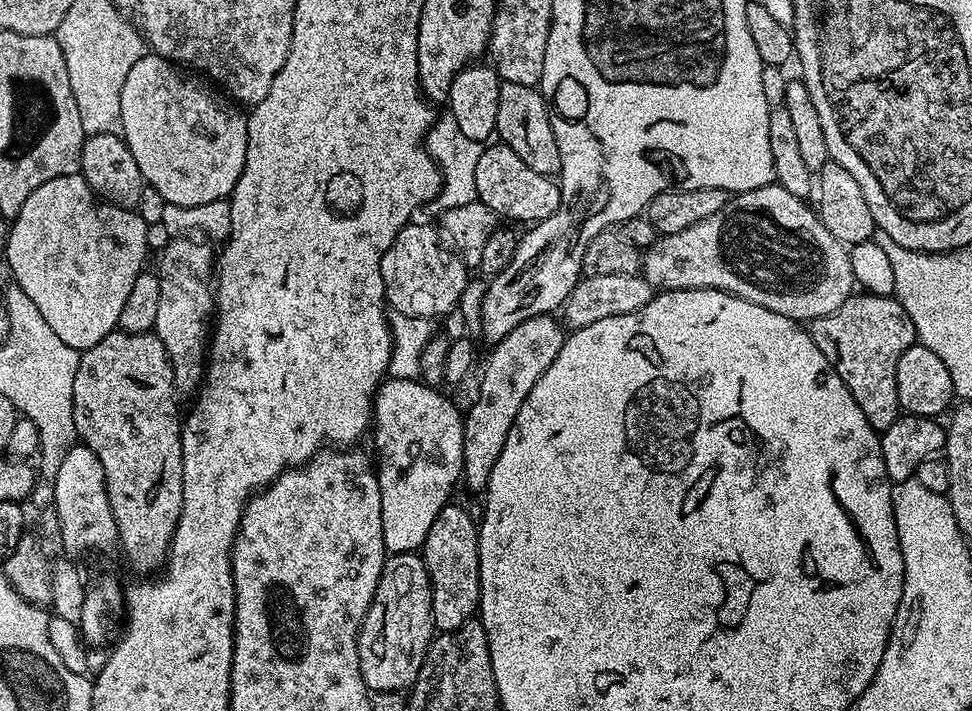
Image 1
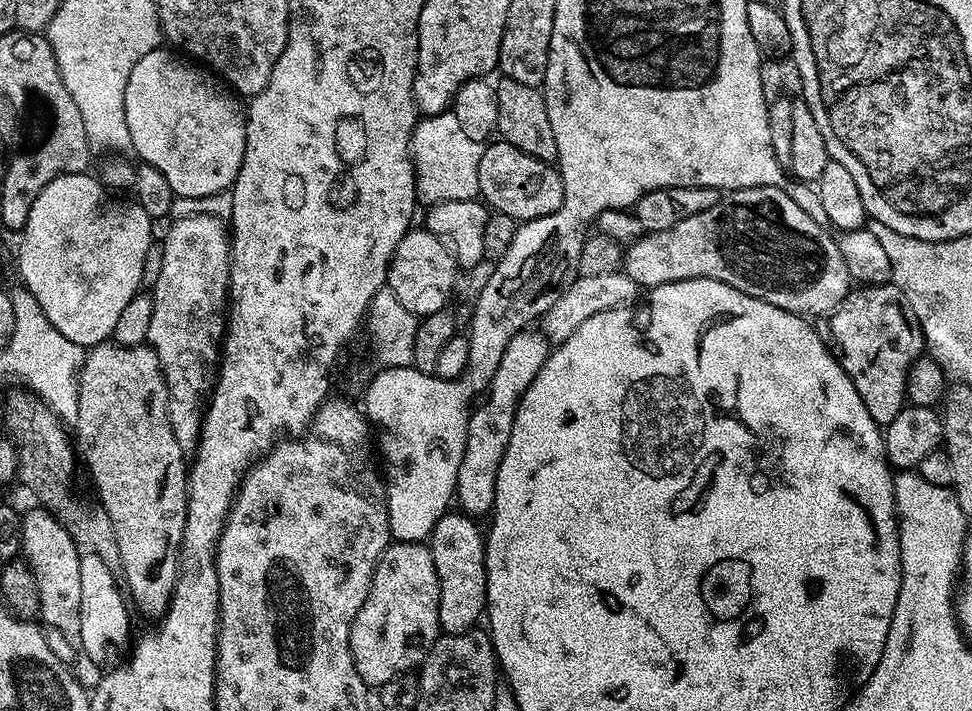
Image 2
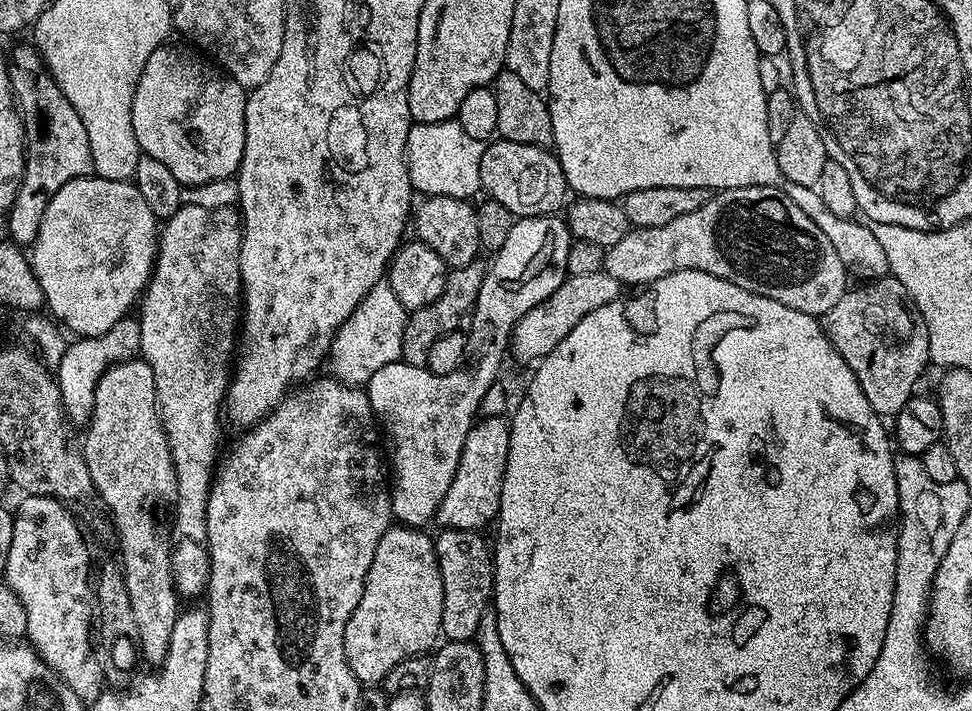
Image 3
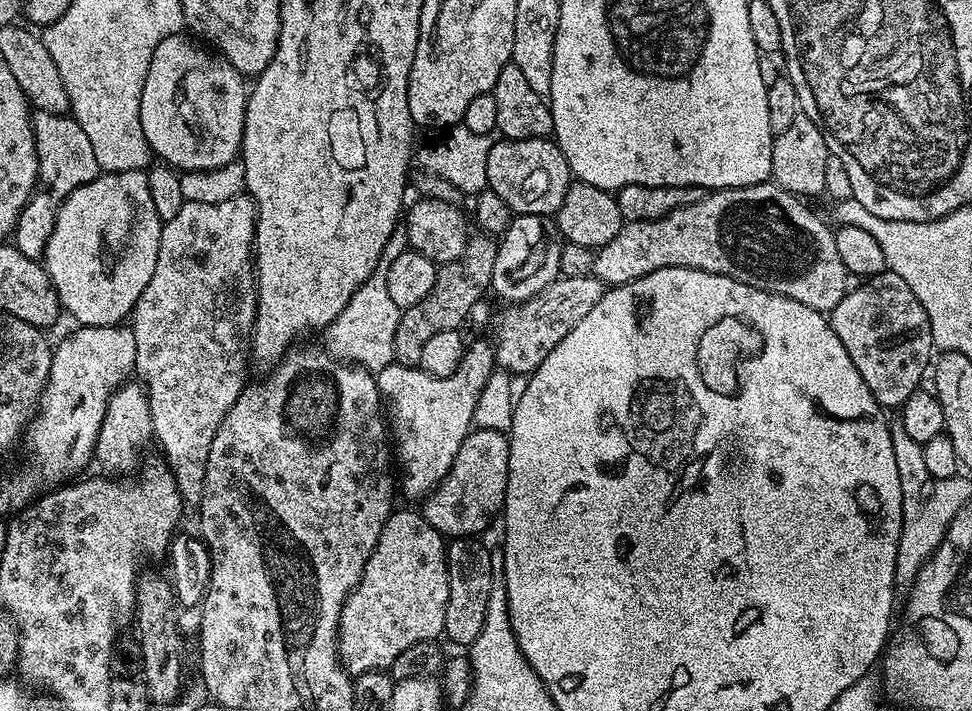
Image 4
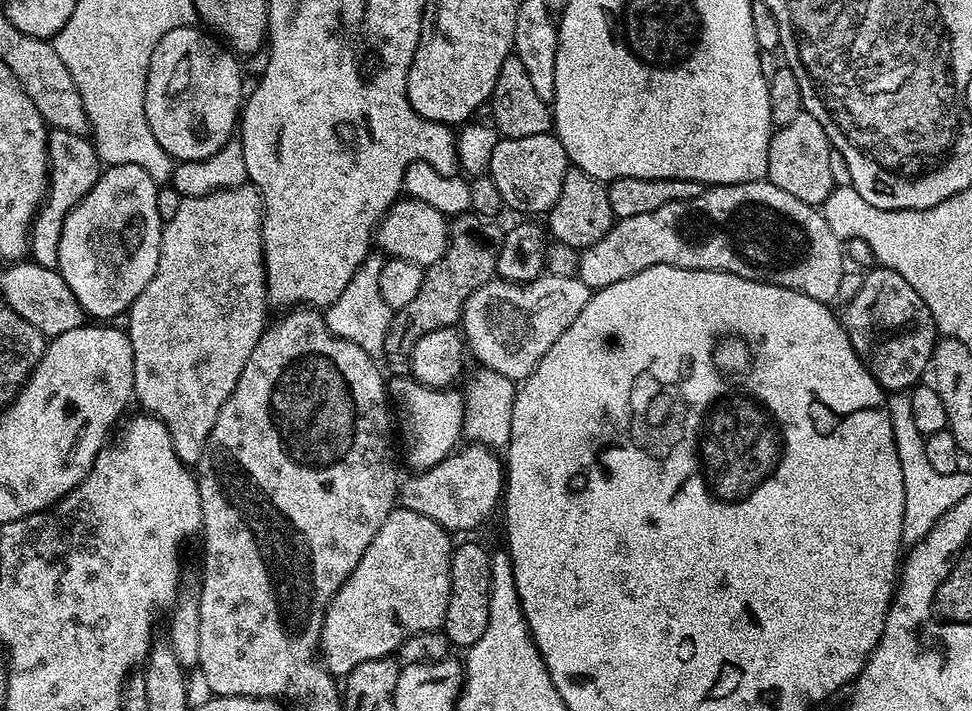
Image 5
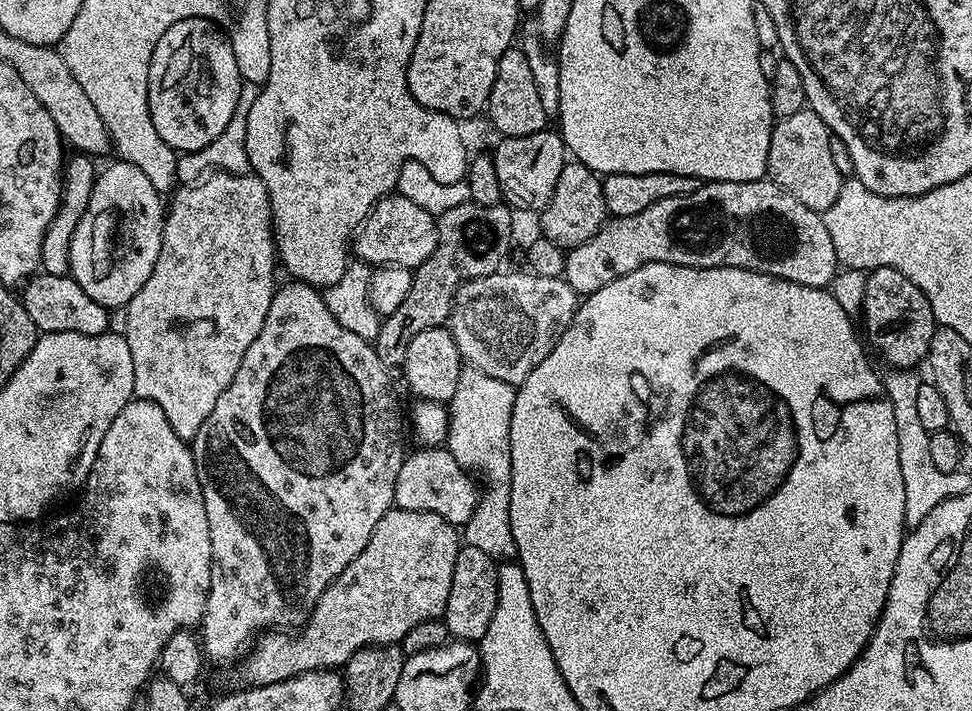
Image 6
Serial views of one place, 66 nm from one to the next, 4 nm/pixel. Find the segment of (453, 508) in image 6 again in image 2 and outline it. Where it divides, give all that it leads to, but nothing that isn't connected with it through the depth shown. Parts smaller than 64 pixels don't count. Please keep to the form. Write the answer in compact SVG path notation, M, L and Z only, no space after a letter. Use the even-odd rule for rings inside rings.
M520 330L514 338L510 338L510 346L506 346L502 362L498 362L498 370L494 370L494 378L487 386L488 401L481 408L473 407L468 418L466 450L462 454L462 466L458 466L454 497L459 511L473 518L487 517L491 513L498 482L498 466L502 466L502 458L510 442L516 407L520 405L520 398L530 382L534 382L538 370L542 370L542 366L548 361L549 355L550 345L543 331Z

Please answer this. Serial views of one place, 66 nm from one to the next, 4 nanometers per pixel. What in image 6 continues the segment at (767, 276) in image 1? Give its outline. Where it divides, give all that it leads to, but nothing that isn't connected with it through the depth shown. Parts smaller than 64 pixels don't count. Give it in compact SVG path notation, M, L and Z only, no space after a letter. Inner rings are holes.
M768 178L750 182L704 182L694 194L662 198L662 202L646 206L642 214L613 216L602 225L598 234L594 234L594 238L590 238L590 242L582 242L582 246L567 249L562 279L581 297L586 297L647 264L677 264L691 268L741 268L815 288L828 288L838 271L834 244L830 242L823 215L802 206L798 198L794 198Z

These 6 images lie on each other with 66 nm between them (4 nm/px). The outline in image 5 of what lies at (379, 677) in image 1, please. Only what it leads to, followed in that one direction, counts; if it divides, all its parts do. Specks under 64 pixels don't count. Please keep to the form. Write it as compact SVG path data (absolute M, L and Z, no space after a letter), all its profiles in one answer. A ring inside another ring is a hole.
M403 506L392 509L386 522L378 526L374 542L366 546L366 554L358 558L358 566L354 566L324 611L318 656L330 675L345 678L354 670L354 666L362 662L392 656L402 646L402 642L406 642L406 638L443 629L446 606L450 602L453 547L454 540L448 529L438 526L434 518L426 518L426 514L414 514L414 510Z

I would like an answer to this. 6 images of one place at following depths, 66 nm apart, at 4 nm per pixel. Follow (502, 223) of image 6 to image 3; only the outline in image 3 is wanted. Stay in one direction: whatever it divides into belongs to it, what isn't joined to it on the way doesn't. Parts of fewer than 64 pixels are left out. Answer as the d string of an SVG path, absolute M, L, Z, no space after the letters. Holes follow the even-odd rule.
M480 262L468 264L465 268L453 268L444 277L444 289L434 302L421 308L414 308L408 312L408 321L405 324L405 334L402 336L402 350L400 359L410 366L427 368L430 358L430 348L442 334L461 331L466 317L476 305L478 290L484 281L485 265Z

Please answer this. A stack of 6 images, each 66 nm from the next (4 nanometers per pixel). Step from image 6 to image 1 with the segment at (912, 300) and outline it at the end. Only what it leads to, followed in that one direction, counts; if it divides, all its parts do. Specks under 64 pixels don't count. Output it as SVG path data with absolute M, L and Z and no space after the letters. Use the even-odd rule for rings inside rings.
M868 291L853 294L846 302L842 302L842 306L838 306L836 312L811 321L810 331L818 350L826 354L830 366L834 366L838 378L842 378L846 390L854 394L854 402L858 402L862 414L866 414L866 422L870 422L872 429L882 434L887 428L894 426L894 422L902 415L898 385L895 382L895 367L898 366L898 360L906 353L907 348L917 343L914 322L910 322L910 314L906 314L906 310L895 295L879 296Z

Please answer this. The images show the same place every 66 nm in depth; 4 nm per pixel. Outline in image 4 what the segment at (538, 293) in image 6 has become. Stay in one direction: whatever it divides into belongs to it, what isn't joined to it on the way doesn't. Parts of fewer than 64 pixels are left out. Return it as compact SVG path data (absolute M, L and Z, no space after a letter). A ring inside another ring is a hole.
M560 276L534 298L504 306L496 320L495 363L509 374L535 372L546 354L550 354L550 350L554 350L554 346L558 346L558 342L562 342L562 338L566 338L566 334L570 334L570 330L574 330L574 326L578 326L578 322L582 322L582 318L586 318L594 306L598 306L605 291L605 284L596 276Z

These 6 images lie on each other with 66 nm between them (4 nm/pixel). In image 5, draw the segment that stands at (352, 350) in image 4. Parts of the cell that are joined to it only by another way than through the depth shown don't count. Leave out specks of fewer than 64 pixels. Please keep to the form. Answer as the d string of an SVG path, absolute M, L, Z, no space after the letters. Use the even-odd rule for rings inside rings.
M370 252L363 260L362 266L354 272L348 286L342 290L339 299L325 309L324 317L327 328L335 336L343 340L354 342L361 346L372 357L379 357L385 346L386 332L389 329L389 322L392 321L393 309L382 300L379 289L379 275L384 265L385 257L378 252Z

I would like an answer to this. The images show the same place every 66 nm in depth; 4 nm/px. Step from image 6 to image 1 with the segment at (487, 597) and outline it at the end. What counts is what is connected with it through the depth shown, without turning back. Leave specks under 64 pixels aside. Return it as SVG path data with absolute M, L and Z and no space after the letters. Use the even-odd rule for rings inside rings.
M449 502L434 518L422 549L424 565L432 587L432 623L437 633L458 630L477 615L480 607L480 555L477 521L456 502Z

